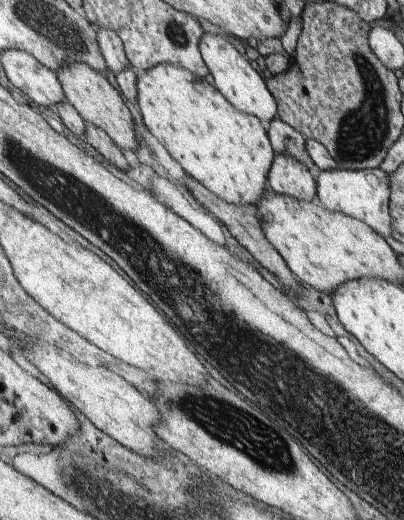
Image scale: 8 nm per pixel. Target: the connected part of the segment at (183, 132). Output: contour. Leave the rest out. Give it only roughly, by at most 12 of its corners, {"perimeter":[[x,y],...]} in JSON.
{"perimeter":[[189,69],[137,78],[144,124],[186,173],[260,204],[275,160],[256,116]]}

